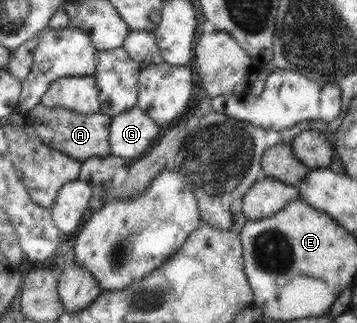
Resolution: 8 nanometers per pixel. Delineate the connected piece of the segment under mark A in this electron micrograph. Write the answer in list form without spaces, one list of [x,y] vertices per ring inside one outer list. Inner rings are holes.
[[[39,103],[29,111],[29,114],[27,113],[27,117],[43,143],[57,148],[57,151],[69,157],[82,161],[89,157],[111,155],[109,129],[112,117],[109,115],[102,114],[100,111],[91,115],[81,115],[65,107],[45,107]]]

